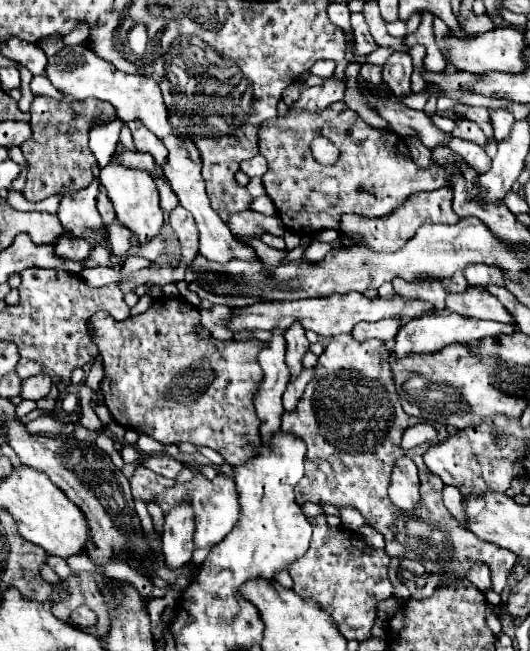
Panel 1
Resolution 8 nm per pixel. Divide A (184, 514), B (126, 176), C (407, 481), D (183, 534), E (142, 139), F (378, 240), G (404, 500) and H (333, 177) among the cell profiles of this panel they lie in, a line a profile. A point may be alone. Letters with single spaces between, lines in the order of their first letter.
A D
B
C G
E
F
H

